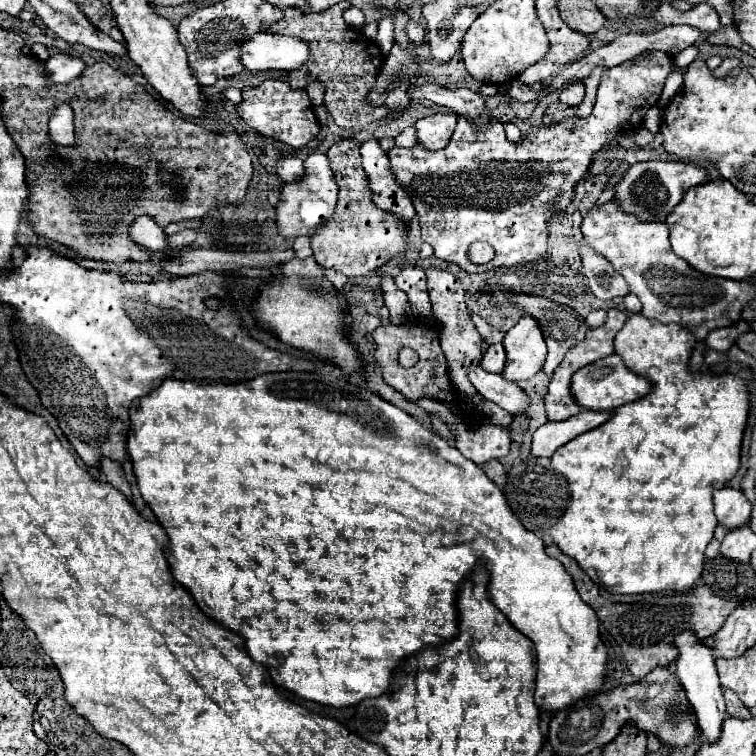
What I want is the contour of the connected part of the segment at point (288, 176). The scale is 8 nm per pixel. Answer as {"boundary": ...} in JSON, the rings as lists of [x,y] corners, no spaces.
{"boundary":[[[285,157],[285,159],[279,159],[279,163],[277,163],[277,175],[285,183],[293,183],[293,181],[301,179],[303,171],[305,171],[303,161],[299,157]]]}

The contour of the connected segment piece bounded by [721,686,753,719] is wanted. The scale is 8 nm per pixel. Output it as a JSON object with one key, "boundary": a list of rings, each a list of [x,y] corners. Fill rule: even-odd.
{"boundary":[[[721,686],[721,691],[723,691],[726,711],[731,717],[739,719],[750,719],[753,717],[750,710],[743,705],[735,692],[724,686]]]}

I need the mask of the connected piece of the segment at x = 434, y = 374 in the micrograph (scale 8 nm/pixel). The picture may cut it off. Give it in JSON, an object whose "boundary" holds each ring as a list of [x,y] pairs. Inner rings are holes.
{"boundary":[[[409,321],[411,325],[385,325],[385,327],[377,327],[373,331],[373,341],[375,341],[375,361],[379,363],[381,367],[381,373],[383,373],[383,379],[389,387],[393,387],[395,391],[403,393],[409,401],[417,403],[419,397],[427,395],[431,399],[437,399],[437,401],[445,401],[447,405],[455,405],[455,407],[461,407],[457,401],[455,401],[455,391],[453,387],[449,385],[449,373],[447,373],[447,363],[445,363],[445,357],[443,357],[443,351],[439,347],[439,339],[437,339],[437,323],[427,323],[427,321]],[[401,347],[411,347],[417,351],[419,355],[419,361],[415,367],[411,369],[405,369],[397,363],[397,353]]]}

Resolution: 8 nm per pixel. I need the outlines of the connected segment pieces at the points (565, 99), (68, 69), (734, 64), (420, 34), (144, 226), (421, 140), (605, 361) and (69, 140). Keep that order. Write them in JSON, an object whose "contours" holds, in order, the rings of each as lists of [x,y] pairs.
{"contours":[[[[569,83],[569,85],[561,91],[559,101],[561,101],[563,105],[575,107],[575,105],[579,105],[579,103],[583,101],[583,97],[585,97],[585,85],[583,85],[583,83]]],[[[63,53],[51,55],[45,61],[45,75],[49,83],[69,83],[71,79],[79,77],[83,69],[85,69],[85,63],[81,59],[69,57]]],[[[729,57],[729,59],[723,59],[723,63],[717,67],[717,69],[713,70],[713,75],[715,77],[727,77],[731,71],[735,71],[739,67],[739,59],[733,59],[733,57]]],[[[410,20],[406,25],[406,33],[413,45],[421,45],[421,41],[425,41],[426,25],[419,21]]],[[[139,217],[133,221],[133,225],[129,227],[129,237],[137,241],[137,245],[151,251],[161,251],[161,247],[167,245],[161,227],[157,227],[153,221],[147,221],[147,217]]],[[[431,115],[425,119],[419,119],[415,123],[417,131],[417,143],[429,151],[443,149],[457,125],[457,115]]],[[[609,355],[609,357],[597,359],[597,361],[581,367],[581,369],[577,369],[577,373],[573,373],[571,393],[573,393],[573,399],[577,401],[579,407],[589,409],[589,411],[609,411],[611,413],[613,409],[617,409],[625,403],[637,401],[643,395],[647,395],[651,391],[649,385],[651,383],[645,377],[639,377],[633,371],[629,371],[623,365],[621,357]]],[[[62,104],[51,113],[49,121],[49,135],[55,143],[63,147],[73,147],[75,137],[73,137],[73,110],[67,104]]]]}

